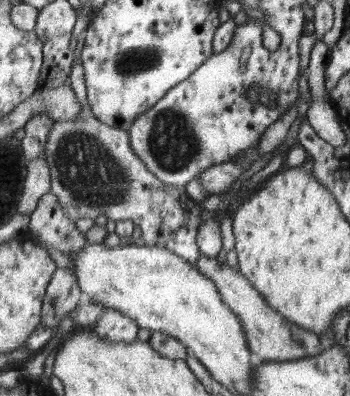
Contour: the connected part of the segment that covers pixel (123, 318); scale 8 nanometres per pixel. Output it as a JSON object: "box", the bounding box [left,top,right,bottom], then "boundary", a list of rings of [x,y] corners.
{"box":[92,308,139,342],"boundary":[[[109,308],[103,312],[92,329],[108,342],[134,342],[137,339],[139,323],[134,318]]]}

